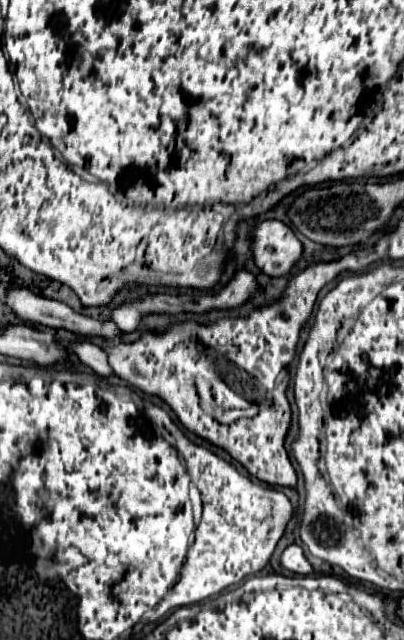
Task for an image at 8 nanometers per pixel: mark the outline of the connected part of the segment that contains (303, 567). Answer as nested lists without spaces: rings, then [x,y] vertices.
[[[290,544],[284,552],[282,552],[282,558],[280,558],[282,566],[294,574],[310,574],[312,572],[312,566],[308,564],[308,560],[304,558],[304,552],[298,544]]]

